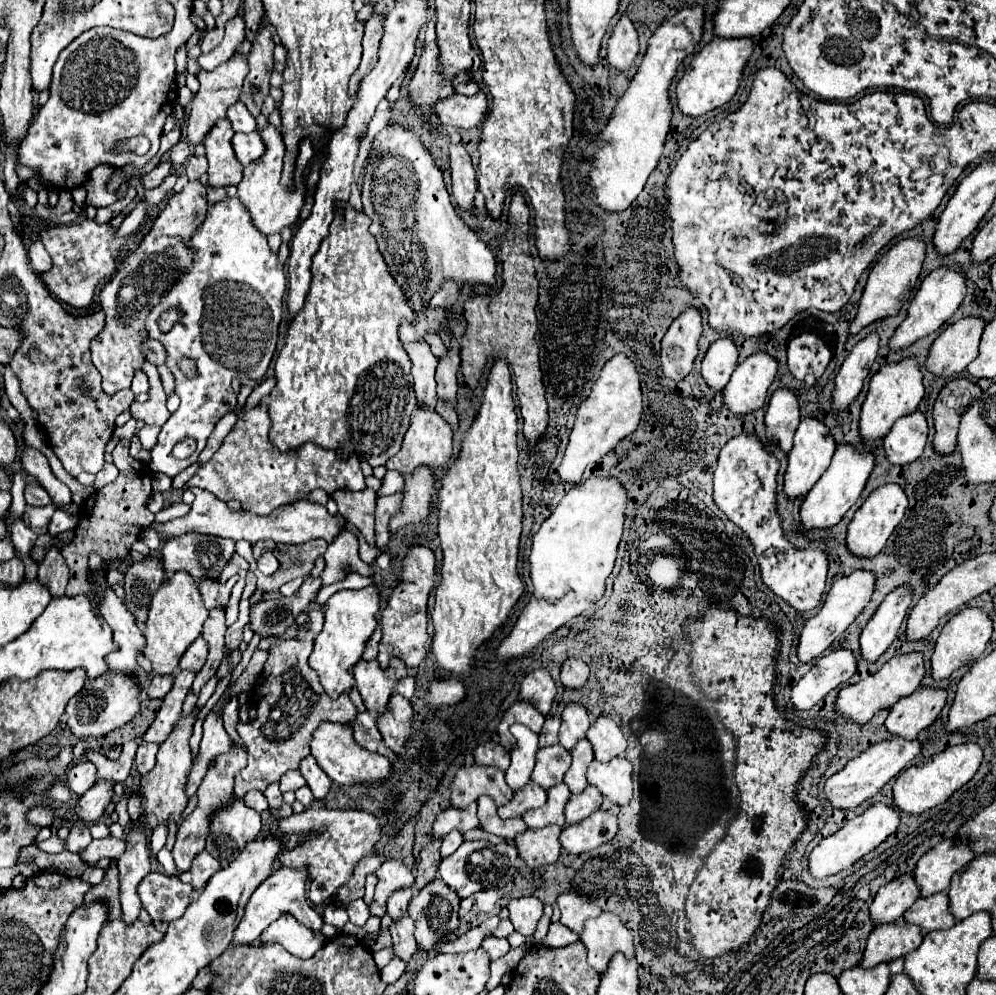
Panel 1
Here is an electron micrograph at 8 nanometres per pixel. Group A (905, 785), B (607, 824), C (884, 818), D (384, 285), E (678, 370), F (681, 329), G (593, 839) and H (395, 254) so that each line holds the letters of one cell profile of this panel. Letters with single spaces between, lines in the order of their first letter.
A
B G
C
D
E F
H

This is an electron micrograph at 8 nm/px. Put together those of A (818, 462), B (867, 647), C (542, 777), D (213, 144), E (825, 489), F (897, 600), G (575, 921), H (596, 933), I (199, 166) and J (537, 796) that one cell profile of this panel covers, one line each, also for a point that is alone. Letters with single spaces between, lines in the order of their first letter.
A
B F
C
D
E
G
H
I
J

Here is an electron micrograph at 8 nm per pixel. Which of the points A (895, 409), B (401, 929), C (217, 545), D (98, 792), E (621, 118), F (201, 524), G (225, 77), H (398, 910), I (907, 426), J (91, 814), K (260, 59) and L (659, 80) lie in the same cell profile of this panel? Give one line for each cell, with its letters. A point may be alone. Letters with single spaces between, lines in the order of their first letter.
A
B
C
D J
E L
F
G
H
I
K

